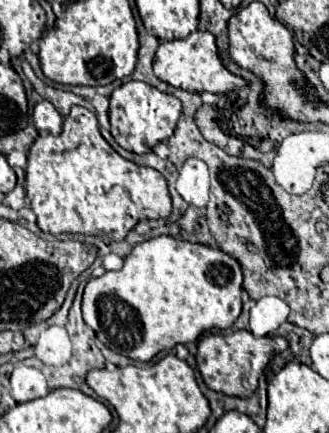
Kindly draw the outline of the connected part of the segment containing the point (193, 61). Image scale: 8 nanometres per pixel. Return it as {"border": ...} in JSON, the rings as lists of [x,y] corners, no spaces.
{"border":[[[196,30],[184,40],[172,40],[158,46],[154,56],[154,74],[156,78],[172,84],[174,88],[182,88],[188,92],[212,92],[212,94],[226,94],[232,90],[240,90],[246,86],[246,82],[234,74],[230,74],[216,50],[214,36],[208,30]]]}

